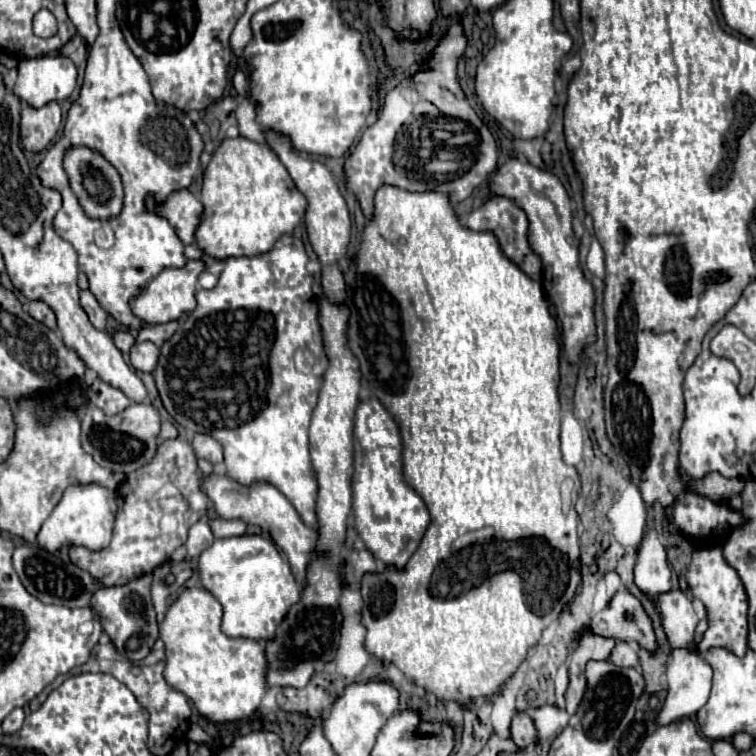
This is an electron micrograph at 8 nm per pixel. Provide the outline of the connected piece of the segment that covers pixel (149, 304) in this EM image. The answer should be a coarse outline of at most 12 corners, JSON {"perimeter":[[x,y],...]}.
{"perimeter":[[204,262],[162,270],[130,300],[148,326],[190,314]]}

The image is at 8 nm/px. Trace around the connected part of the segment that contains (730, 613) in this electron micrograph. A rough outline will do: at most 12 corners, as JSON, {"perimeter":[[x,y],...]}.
{"perimeter":[[698,546],[686,570],[706,608],[698,650],[748,650],[748,598],[720,548]]}

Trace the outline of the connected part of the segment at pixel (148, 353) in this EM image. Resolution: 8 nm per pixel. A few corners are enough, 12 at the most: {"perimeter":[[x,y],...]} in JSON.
{"perimeter":[[150,342],[130,348],[130,364],[154,372],[158,346]]}

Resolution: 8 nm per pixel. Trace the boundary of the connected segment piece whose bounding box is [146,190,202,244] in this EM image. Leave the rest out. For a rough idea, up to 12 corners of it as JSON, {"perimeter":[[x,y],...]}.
{"perimeter":[[188,190],[146,208],[164,216],[184,244],[194,242],[202,204]]}

